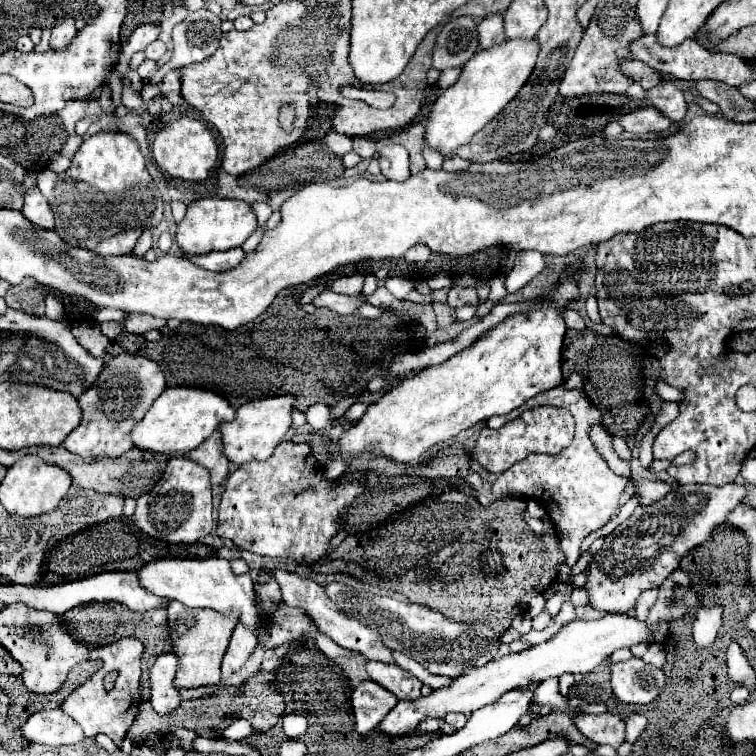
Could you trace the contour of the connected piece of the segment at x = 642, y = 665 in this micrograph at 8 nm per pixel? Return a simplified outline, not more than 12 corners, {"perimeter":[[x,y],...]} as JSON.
{"perimeter":[[641,658],[611,664],[613,694],[649,704],[663,670]]}

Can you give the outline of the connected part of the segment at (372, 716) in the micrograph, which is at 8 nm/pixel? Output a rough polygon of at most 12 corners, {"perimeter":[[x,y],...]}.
{"perimeter":[[363,680],[351,696],[357,732],[375,730],[399,700]]}

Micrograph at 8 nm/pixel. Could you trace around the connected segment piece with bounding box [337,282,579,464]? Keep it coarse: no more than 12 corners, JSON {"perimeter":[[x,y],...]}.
{"perimeter":[[573,282],[401,380],[343,460],[417,462],[557,386]]}

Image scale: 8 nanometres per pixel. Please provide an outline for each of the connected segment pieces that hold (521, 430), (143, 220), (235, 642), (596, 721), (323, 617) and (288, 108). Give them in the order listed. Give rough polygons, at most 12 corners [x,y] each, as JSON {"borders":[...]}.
{"borders":[[[531,408],[483,428],[471,458],[505,472],[529,454],[571,444],[569,410]],[[125,132],[87,138],[39,172],[57,234],[93,250],[163,218]],[[235,626],[221,664],[221,678],[239,670],[257,640]],[[589,714],[573,720],[593,744],[619,748],[625,722],[613,714]],[[271,570],[287,604],[305,608],[341,648],[393,662],[371,628],[347,618],[319,584]],[[281,106],[279,122],[285,132],[293,132],[295,106]]]}

